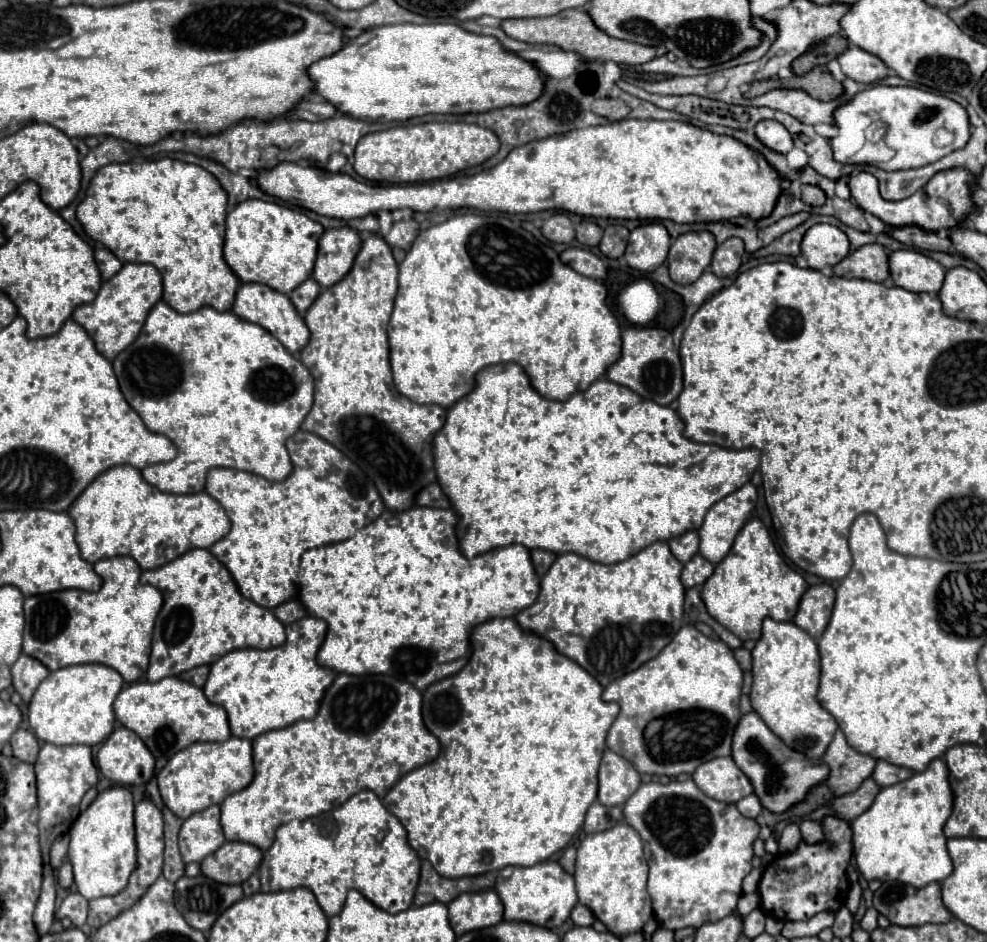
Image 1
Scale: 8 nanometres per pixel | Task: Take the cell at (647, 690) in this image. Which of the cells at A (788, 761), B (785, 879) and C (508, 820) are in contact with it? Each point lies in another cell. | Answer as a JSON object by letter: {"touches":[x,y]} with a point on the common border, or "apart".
{"A":{"touches":[731,735]},"B":"apart","C":{"touches":[616,715]}}

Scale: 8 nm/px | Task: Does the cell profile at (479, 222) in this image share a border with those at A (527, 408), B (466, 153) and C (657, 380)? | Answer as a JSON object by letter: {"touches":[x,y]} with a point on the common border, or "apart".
{"A":{"touches":[529,383]},"B":"apart","C":{"touches":[619,356]}}

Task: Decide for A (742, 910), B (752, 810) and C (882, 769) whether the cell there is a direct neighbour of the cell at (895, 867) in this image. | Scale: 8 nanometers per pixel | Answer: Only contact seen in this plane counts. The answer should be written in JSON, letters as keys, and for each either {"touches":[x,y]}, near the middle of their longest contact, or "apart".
{"A":"apart","B":"apart","C":{"touches":[898,782]}}

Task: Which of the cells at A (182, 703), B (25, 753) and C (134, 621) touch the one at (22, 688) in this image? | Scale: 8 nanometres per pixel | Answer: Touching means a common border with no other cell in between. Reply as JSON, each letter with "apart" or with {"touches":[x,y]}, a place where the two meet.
{"A":"apart","B":"apart","C":{"touches":[37,660]}}

